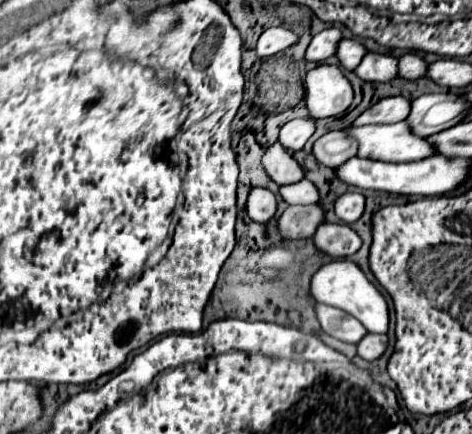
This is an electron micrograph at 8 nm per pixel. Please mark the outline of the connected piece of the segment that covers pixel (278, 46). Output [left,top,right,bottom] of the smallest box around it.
[255,27,299,57]

